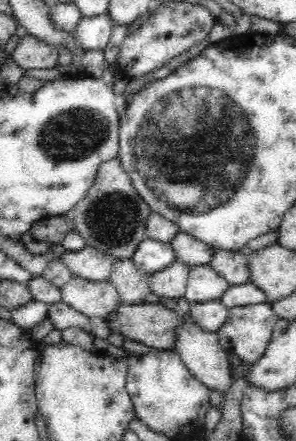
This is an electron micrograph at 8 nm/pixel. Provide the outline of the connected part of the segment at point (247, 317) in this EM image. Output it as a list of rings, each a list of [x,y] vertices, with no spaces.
[[[269,303],[233,307],[229,309],[227,322],[219,330],[216,330],[216,334],[224,352],[237,356],[243,364],[251,366],[258,362],[259,358],[262,358],[277,321],[277,315]]]

